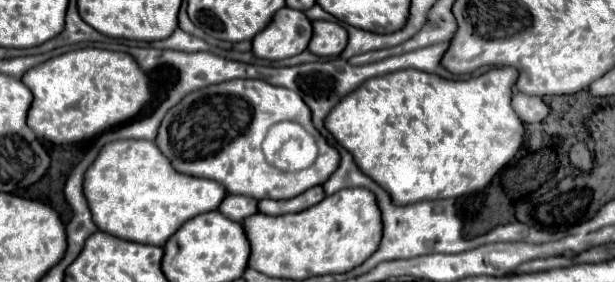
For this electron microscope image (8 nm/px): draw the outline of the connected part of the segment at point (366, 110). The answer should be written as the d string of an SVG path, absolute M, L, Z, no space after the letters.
M514 67L490 69L466 81L444 79L418 69L402 69L368 79L346 95L326 117L326 129L352 153L356 165L390 193L394 203L408 205L426 199L460 197L484 189L512 161L524 141L526 127L510 105L516 79L518 71Z

